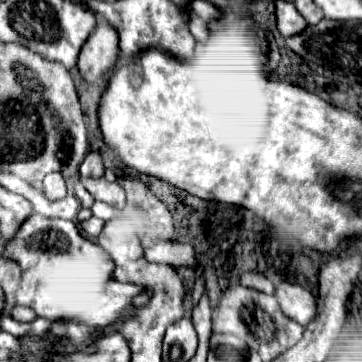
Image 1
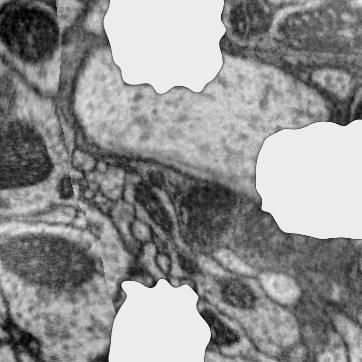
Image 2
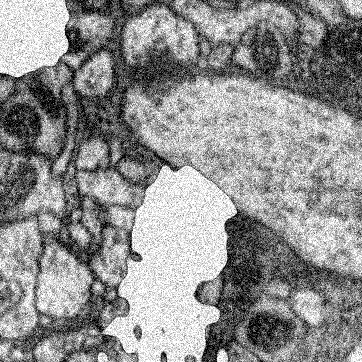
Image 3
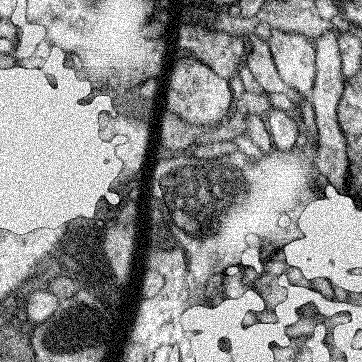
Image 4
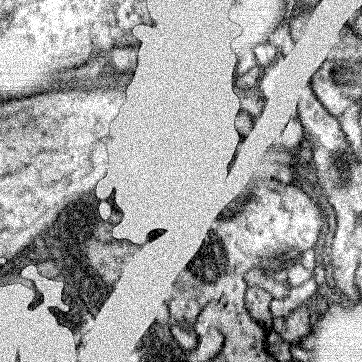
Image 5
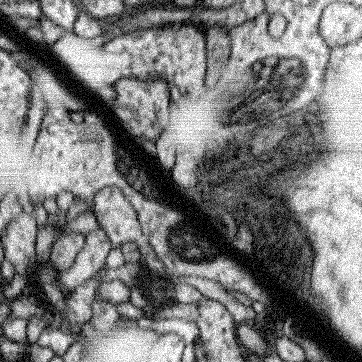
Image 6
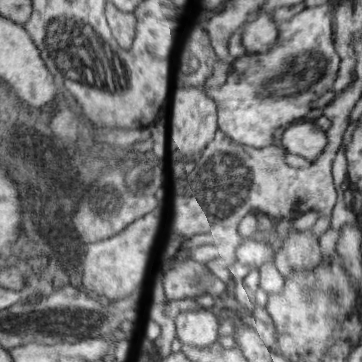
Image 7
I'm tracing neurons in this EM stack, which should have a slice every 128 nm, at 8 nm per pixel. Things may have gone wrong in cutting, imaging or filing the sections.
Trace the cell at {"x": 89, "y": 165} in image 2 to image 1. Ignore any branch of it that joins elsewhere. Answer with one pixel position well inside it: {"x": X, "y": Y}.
{"x": 93, "y": 167}

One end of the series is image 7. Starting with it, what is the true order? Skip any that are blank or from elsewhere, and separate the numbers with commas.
7, 6, 4, 5, 3, 1, 2

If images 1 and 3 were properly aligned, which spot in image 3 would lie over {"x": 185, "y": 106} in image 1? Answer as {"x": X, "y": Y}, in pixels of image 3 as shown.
{"x": 185, "y": 103}

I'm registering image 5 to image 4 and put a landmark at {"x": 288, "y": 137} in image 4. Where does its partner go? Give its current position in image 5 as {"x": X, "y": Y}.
{"x": 302, "y": 144}

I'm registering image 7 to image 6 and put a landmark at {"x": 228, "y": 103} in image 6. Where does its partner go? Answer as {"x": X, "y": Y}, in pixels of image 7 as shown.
{"x": 105, "y": 65}

